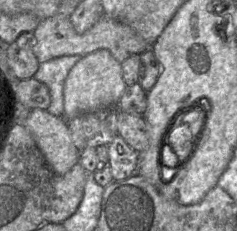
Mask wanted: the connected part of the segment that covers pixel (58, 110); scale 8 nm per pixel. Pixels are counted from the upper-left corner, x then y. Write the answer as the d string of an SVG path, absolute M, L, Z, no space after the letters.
M71 55L62 56L45 63L41 63L33 78L45 84L50 92L51 102L47 111L57 117L63 116L64 99L63 88L64 82L72 67L79 61L82 56Z

